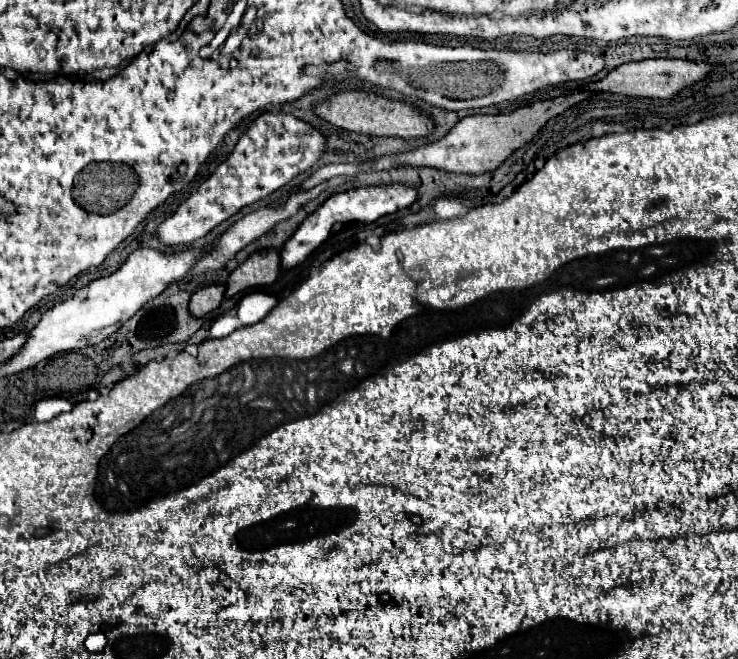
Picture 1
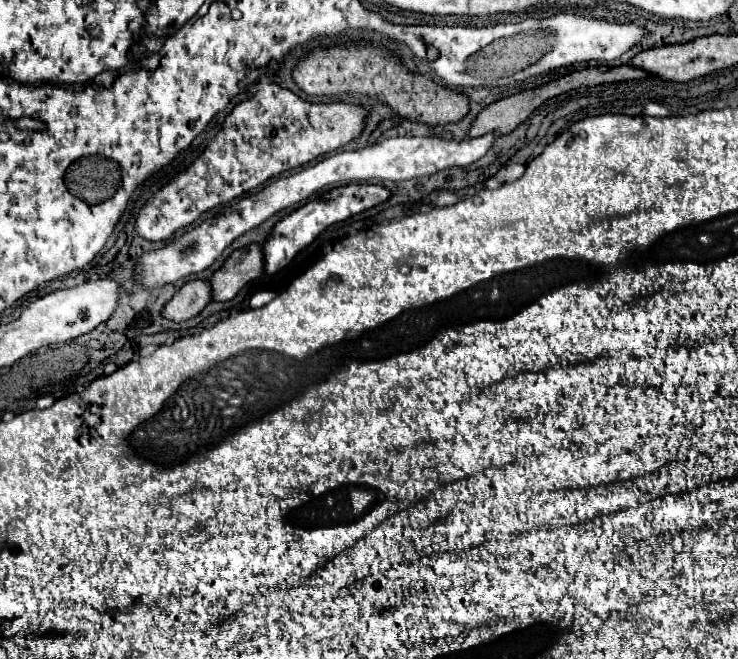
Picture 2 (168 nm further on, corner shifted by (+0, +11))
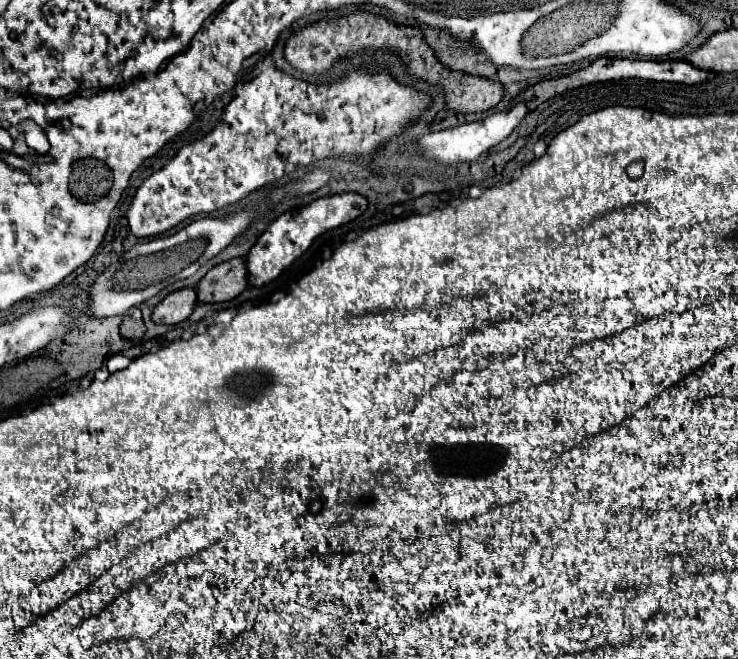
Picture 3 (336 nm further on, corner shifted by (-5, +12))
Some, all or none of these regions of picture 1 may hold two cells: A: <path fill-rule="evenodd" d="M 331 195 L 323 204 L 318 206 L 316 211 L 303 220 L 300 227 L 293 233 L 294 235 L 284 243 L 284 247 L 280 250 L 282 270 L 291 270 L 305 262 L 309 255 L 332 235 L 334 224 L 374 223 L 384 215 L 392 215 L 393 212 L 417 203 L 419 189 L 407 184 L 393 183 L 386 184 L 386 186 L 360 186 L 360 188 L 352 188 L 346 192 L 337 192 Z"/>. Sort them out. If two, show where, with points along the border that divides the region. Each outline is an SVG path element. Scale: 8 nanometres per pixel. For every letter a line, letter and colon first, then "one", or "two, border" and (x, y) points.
A: one

